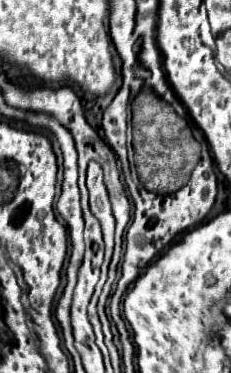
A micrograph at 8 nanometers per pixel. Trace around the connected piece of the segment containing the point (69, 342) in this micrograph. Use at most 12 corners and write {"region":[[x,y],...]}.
{"region":[[65,289],[57,303],[55,317],[61,323],[65,347],[77,353],[71,331],[71,297]]}

